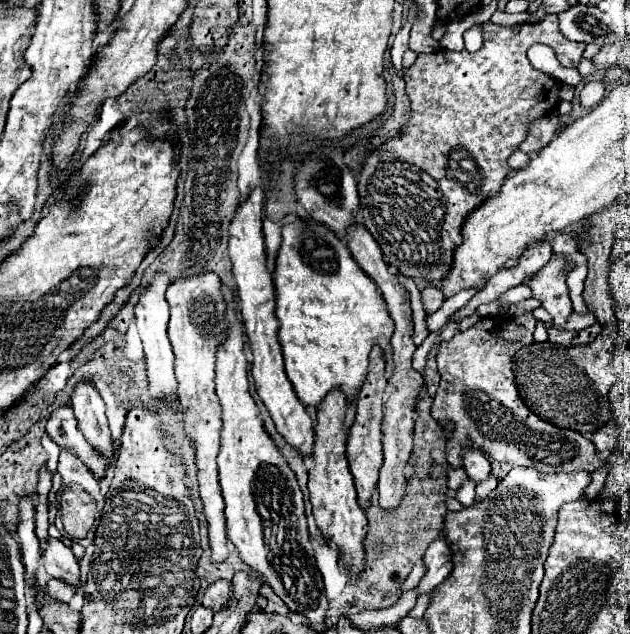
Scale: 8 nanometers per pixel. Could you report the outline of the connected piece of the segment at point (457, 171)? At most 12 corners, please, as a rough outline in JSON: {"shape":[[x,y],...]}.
{"shape":[[557,16],[419,54],[411,122],[359,176],[399,274],[445,278],[461,224],[577,68]]}

